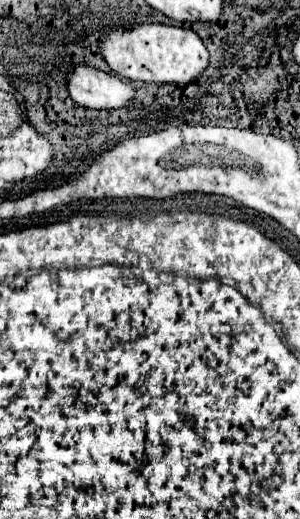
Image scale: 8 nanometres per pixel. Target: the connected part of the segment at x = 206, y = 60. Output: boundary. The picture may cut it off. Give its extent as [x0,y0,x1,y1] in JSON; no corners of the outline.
[102,24,210,84]

